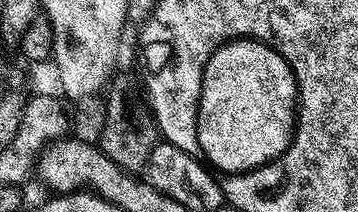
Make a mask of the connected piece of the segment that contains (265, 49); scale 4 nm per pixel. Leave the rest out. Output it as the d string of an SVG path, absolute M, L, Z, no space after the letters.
M237 38L221 44L207 60L200 83L198 130L199 153L221 173L236 175L273 163L292 142L298 111L297 80L289 63L269 44L251 38Z

